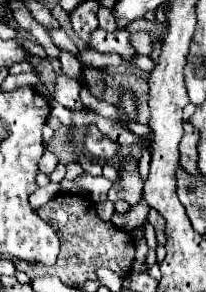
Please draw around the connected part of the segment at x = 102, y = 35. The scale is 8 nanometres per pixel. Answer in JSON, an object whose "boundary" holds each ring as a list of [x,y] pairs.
{"boundary":[[[97,27],[89,39],[89,45],[99,53],[119,53],[129,63],[135,57],[133,49],[129,47],[129,31],[109,33],[109,31]]]}

